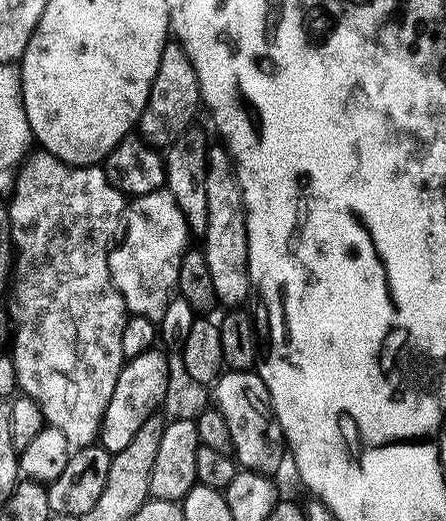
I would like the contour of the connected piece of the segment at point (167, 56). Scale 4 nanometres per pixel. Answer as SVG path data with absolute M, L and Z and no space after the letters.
M167 42L166 48L160 53L160 69L156 69L148 101L144 105L142 116L138 118L137 134L155 149L169 149L195 122L194 114L200 108L201 97L196 69L192 69L188 53L184 53L181 43Z

